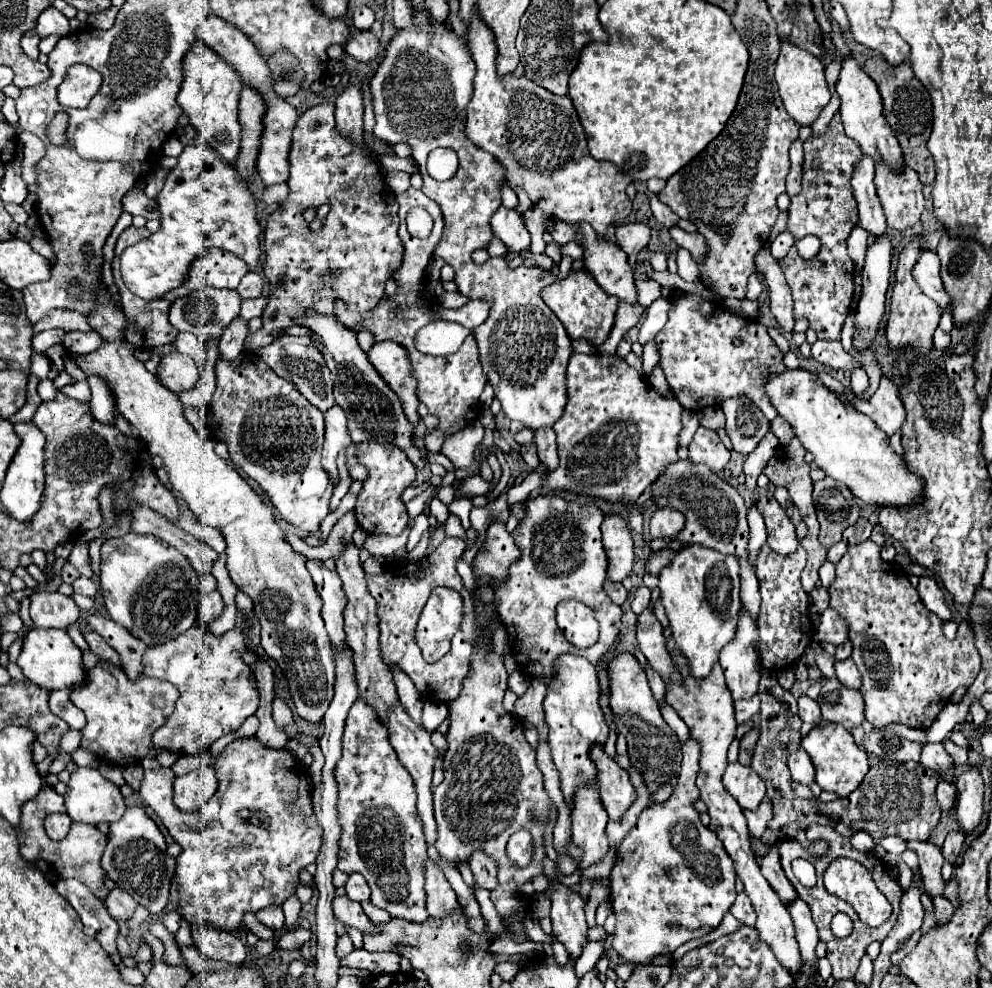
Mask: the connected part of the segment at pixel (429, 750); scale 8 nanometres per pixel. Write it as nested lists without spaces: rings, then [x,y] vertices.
[[[397,703],[391,709],[389,715],[389,741],[393,745],[393,749],[397,751],[397,757],[401,761],[401,765],[411,773],[411,777],[415,779],[415,787],[417,787],[417,811],[419,817],[423,821],[423,831],[425,831],[425,839],[427,843],[435,843],[437,837],[437,823],[433,817],[433,791],[431,791],[431,777],[433,777],[433,763],[435,763],[435,747],[431,743],[431,735],[429,731],[425,731],[421,725],[417,725],[401,707],[401,703]]]

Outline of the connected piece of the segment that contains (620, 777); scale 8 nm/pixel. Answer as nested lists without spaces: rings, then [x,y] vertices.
[[[591,745],[591,761],[599,769],[599,793],[609,819],[619,819],[629,805],[637,799],[637,791],[629,781],[625,769],[621,769],[601,745]]]

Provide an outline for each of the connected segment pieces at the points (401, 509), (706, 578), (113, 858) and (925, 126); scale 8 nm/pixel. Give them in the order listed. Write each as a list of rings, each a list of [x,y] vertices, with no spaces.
[[[359,443],[357,445],[357,461],[367,467],[369,475],[363,481],[363,489],[359,491],[357,503],[355,503],[355,517],[363,531],[371,535],[398,536],[407,529],[409,515],[405,509],[405,503],[401,501],[401,495],[407,487],[415,481],[415,465],[409,461],[407,453],[403,453],[399,447],[389,443]]]
[[[683,545],[667,567],[659,573],[659,591],[673,639],[679,651],[689,659],[691,675],[703,679],[719,661],[719,651],[735,637],[739,599],[739,563],[737,557],[721,555],[703,545]]]
[[[127,807],[125,815],[117,823],[111,823],[109,835],[107,835],[107,847],[105,847],[105,853],[101,857],[101,867],[107,873],[107,877],[113,879],[119,889],[127,891],[139,905],[143,905],[151,913],[151,917],[157,917],[165,909],[167,899],[169,899],[171,877],[175,873],[175,859],[171,855],[167,855],[165,849],[167,849],[165,839],[159,831],[159,827],[155,825],[155,821],[145,813],[145,809]]]
[[[871,57],[865,61],[863,71],[877,83],[877,89],[883,99],[885,117],[899,137],[905,165],[917,171],[923,185],[933,185],[935,179],[935,163],[931,159],[931,153],[927,151],[927,139],[931,135],[931,121],[933,121],[933,107],[927,89],[921,85],[921,81],[911,71],[911,63],[903,61],[901,67],[891,67],[883,57]]]

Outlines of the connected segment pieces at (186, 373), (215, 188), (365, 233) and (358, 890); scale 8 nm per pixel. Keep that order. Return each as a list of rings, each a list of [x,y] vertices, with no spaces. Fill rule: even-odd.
[[[171,353],[161,359],[155,375],[163,383],[163,387],[167,387],[169,391],[175,391],[179,395],[179,393],[191,391],[195,387],[199,369],[195,367],[195,363],[189,355]]]
[[[189,145],[179,155],[179,163],[173,171],[169,171],[167,181],[157,195],[159,211],[161,211],[161,229],[151,235],[147,241],[141,241],[137,245],[131,245],[121,255],[121,277],[125,287],[141,297],[143,301],[161,299],[169,291],[181,287],[187,281],[191,263],[199,253],[203,253],[209,247],[219,247],[225,251],[231,251],[233,255],[241,257],[251,271],[257,269],[261,259],[261,243],[259,235],[263,233],[261,225],[257,223],[257,201],[253,199],[251,189],[237,179],[235,169],[223,161],[211,147],[207,145]]]
[[[327,101],[309,107],[297,119],[297,125],[293,129],[293,145],[289,153],[291,177],[287,181],[289,195],[281,203],[281,209],[275,209],[269,215],[263,233],[263,275],[271,285],[269,305],[263,313],[263,327],[257,333],[247,335],[245,339],[245,347],[249,351],[257,351],[283,335],[283,331],[293,325],[293,317],[301,315],[301,311],[315,309],[319,313],[333,313],[335,299],[345,301],[347,309],[351,311],[371,311],[379,303],[387,279],[391,279],[393,271],[401,265],[403,245],[397,235],[397,199],[379,173],[379,161],[373,155],[363,155],[361,147],[355,147],[355,143],[351,143],[345,135],[339,135],[333,109],[333,103]],[[326,203],[331,207],[327,223],[321,231],[315,233],[303,219],[303,211],[317,209]]]
[[[351,873],[349,875],[349,879],[345,883],[345,891],[347,891],[347,897],[351,901],[359,901],[359,903],[361,901],[369,901],[369,895],[371,895],[367,881],[359,873]]]

